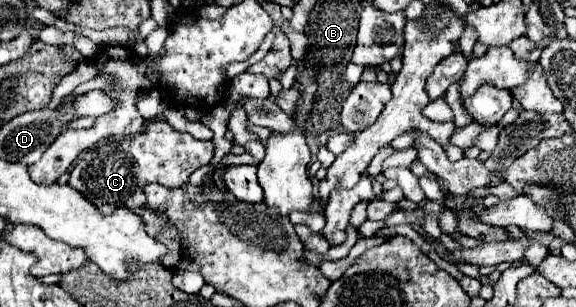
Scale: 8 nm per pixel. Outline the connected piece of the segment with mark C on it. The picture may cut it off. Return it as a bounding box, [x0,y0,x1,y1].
[68,120,214,236]

